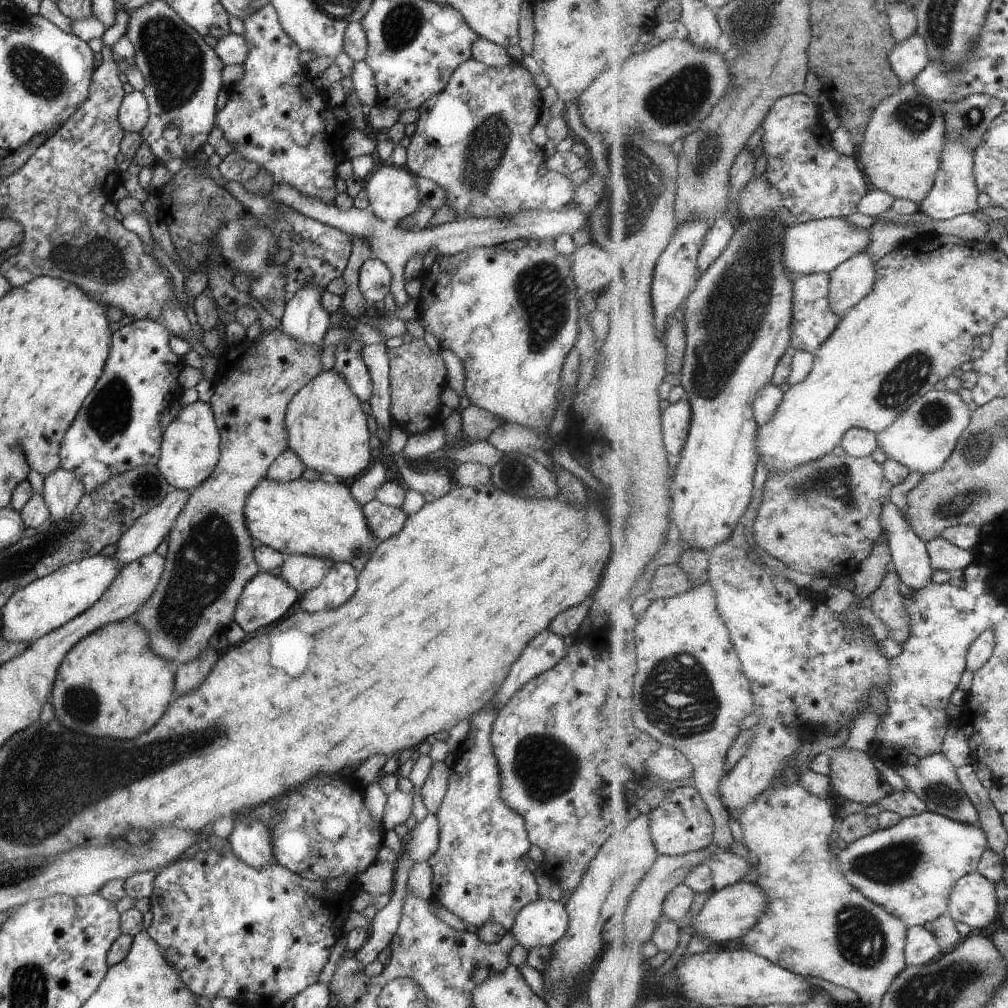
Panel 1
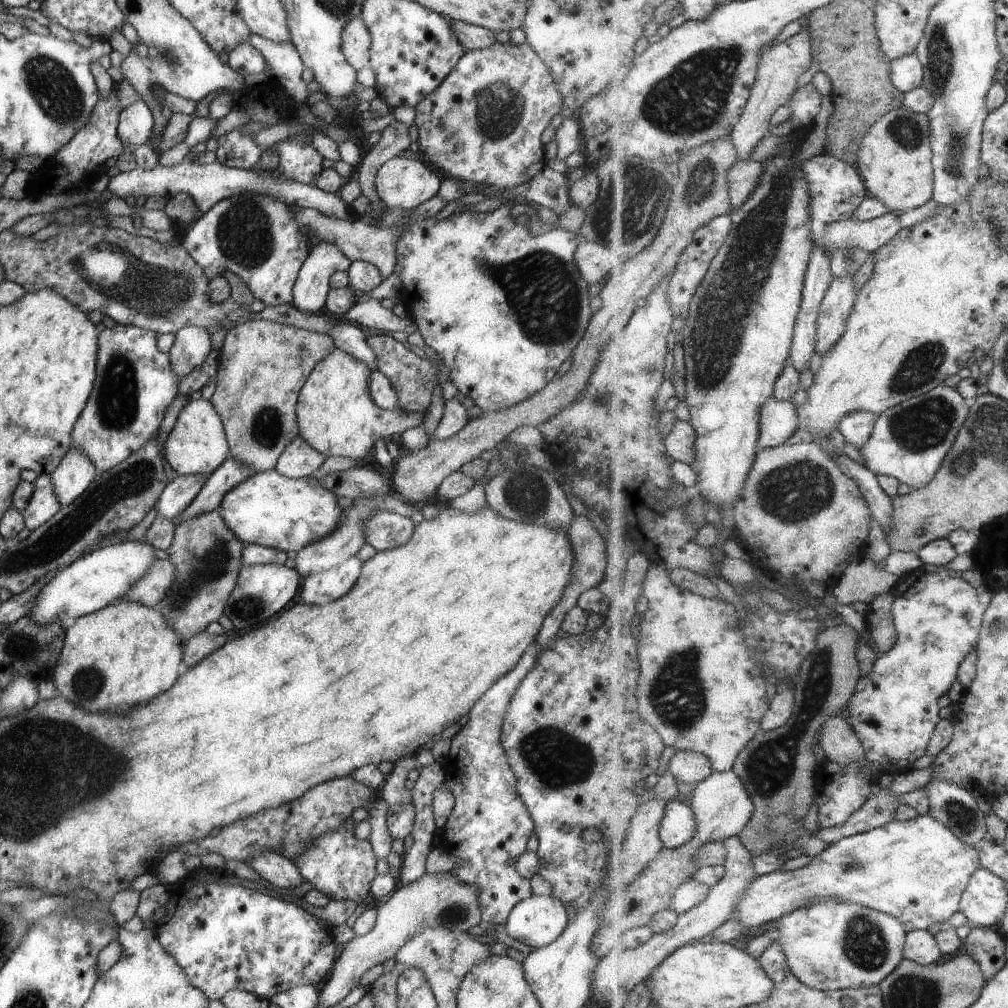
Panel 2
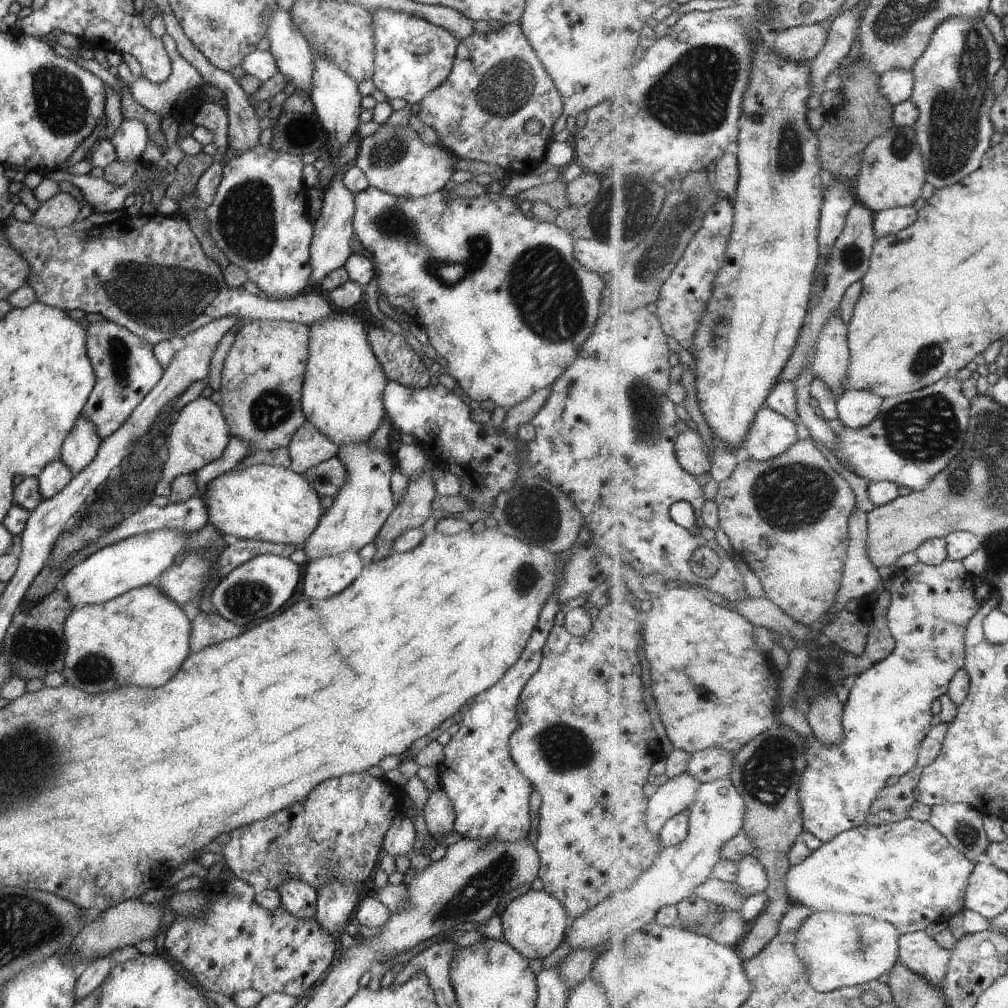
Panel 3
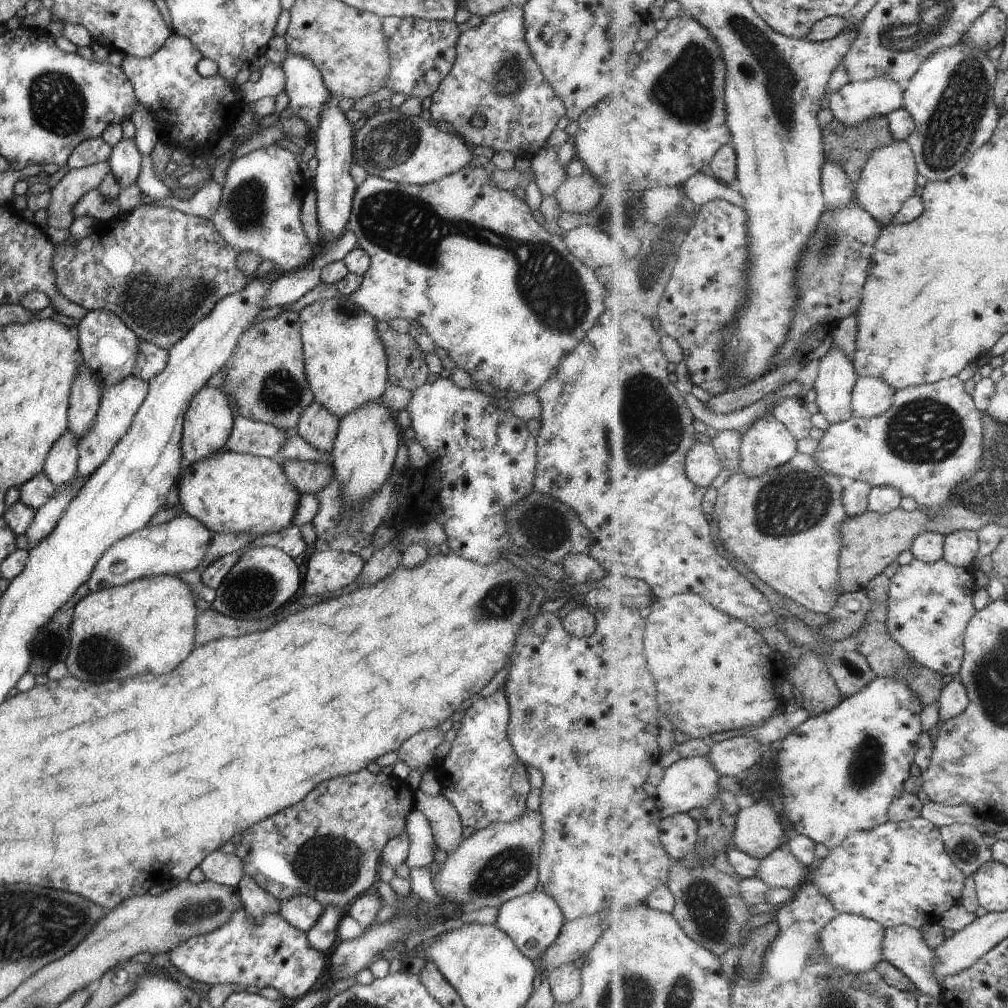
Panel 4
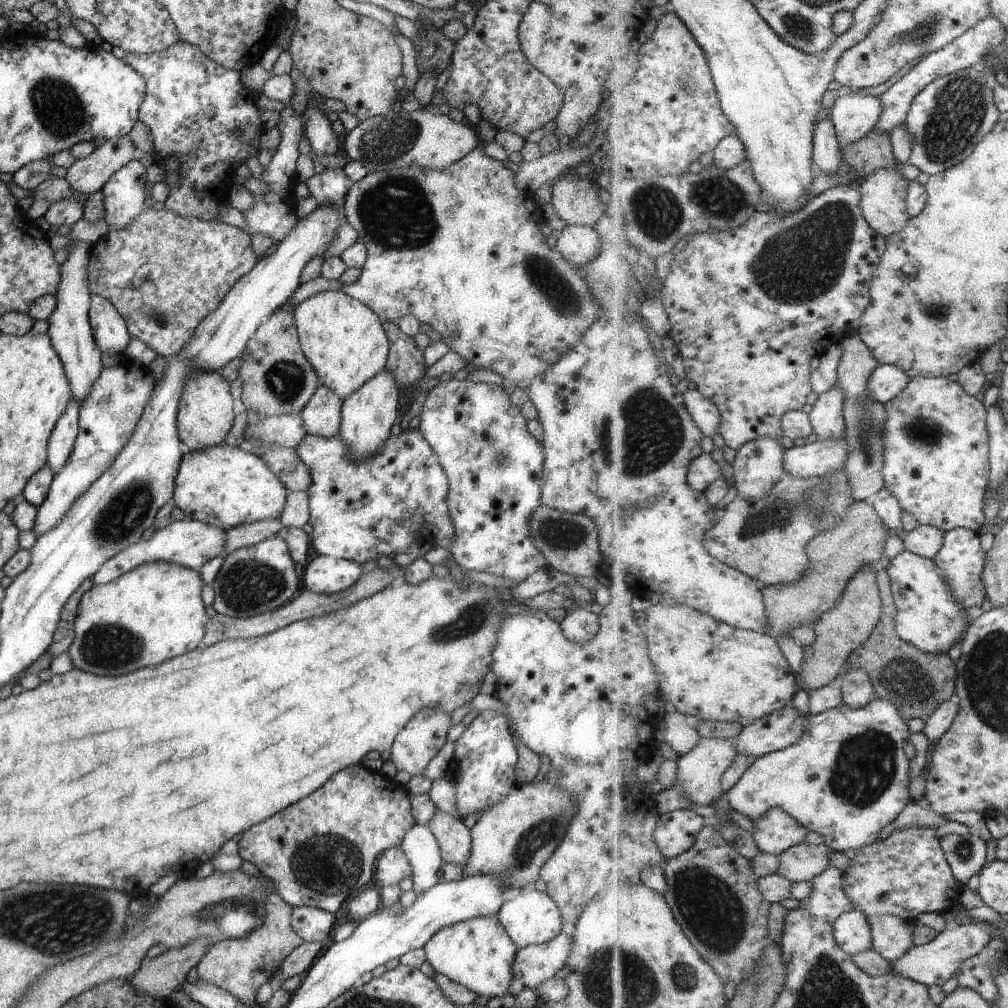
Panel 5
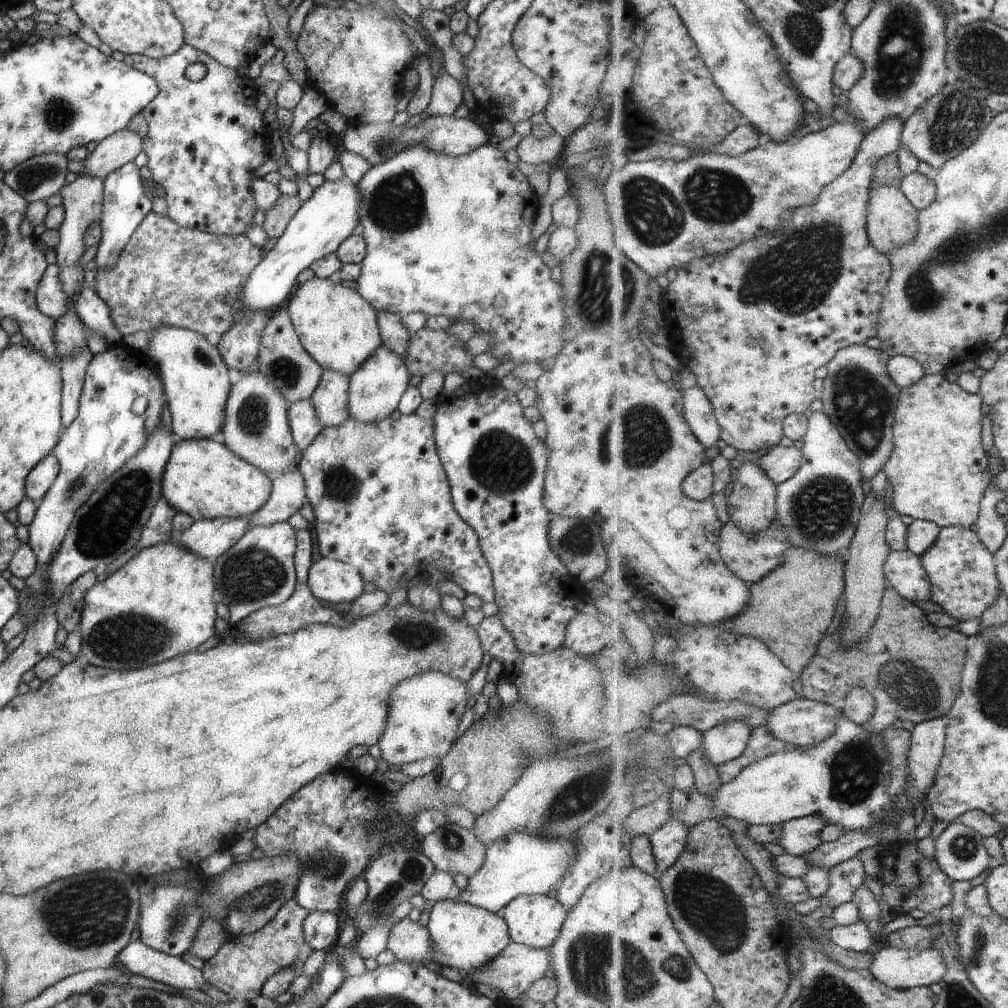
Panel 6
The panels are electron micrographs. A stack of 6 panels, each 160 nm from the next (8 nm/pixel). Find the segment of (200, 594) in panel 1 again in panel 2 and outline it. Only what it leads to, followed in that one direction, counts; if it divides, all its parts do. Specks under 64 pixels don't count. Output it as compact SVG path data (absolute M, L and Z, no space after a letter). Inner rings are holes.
M251 319L231 327L224 334L216 372L215 388L210 398L217 416L219 416L226 443L227 457L236 458L257 471L273 469L279 454L291 439L298 436L295 416L298 390L303 386L312 366L319 362L323 355L335 347L331 337L325 333L316 333L295 328L265 319ZM218 510L175 525L171 544L166 550L169 562L174 566L174 580L167 587L163 598L152 607L163 615L182 642L203 631L209 622L217 622L222 615L224 600L242 567L240 552L245 544L227 528Z

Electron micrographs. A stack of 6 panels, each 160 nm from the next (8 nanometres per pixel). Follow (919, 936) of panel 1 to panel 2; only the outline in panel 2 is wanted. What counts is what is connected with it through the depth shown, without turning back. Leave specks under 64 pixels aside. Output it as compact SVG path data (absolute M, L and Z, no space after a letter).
M916 930L907 933L904 955L907 959L922 965L939 963L945 955L939 948L938 940L929 930Z

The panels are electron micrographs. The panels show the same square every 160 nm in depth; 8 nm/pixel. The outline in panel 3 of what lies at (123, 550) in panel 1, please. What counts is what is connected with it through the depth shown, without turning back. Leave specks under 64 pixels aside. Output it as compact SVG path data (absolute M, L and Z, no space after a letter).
M235 435L230 436L222 453L215 460L208 462L205 466L195 471L197 492L204 490L207 482L218 474L237 466L249 452L251 452L251 448L247 441L237 438Z

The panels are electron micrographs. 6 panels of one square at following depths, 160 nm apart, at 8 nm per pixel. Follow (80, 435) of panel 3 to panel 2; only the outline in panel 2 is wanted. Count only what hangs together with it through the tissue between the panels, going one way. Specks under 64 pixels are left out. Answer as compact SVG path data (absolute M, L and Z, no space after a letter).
M70 444L66 453L61 455L55 470L50 472L52 487L60 504L69 504L77 498L96 475L96 468L87 455Z

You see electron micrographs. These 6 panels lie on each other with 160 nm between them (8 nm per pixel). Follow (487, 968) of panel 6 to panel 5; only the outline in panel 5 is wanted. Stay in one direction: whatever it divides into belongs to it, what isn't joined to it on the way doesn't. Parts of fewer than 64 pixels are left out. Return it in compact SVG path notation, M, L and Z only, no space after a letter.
M565 932L544 943L518 948L512 958L512 979L507 993L516 996L523 988L533 990L540 982L551 978L564 966L569 951L570 938Z

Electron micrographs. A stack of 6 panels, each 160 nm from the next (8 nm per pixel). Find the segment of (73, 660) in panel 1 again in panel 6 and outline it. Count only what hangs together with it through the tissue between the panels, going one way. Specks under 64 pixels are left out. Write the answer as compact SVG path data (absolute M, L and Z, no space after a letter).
M175 541L158 542L137 551L118 570L107 575L103 581L95 584L85 593L84 607L77 626L82 640L80 642L81 656L87 660L85 664L103 667L107 670L129 670L129 668L143 668L143 666L149 666L149 664L157 664L161 660L167 660L167 658L178 654L193 651L194 648L205 642L214 633L216 590L213 571L214 563L208 558L199 556Z

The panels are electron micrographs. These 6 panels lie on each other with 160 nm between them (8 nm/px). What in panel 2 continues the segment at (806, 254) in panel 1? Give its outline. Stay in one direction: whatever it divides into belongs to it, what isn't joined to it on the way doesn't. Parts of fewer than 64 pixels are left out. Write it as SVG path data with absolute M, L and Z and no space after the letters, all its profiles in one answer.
M885 213L870 221L858 221L853 218L826 225L819 238L814 238L815 245L823 245L831 254L839 249L865 249L874 254L878 248L891 242L904 226L900 216Z

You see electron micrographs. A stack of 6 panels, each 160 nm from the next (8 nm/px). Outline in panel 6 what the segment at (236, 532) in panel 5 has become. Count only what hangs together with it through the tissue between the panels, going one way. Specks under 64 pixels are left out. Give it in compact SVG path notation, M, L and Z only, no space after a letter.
M299 469L272 477L272 487L267 500L250 514L248 528L286 521L303 503L307 503L305 483Z

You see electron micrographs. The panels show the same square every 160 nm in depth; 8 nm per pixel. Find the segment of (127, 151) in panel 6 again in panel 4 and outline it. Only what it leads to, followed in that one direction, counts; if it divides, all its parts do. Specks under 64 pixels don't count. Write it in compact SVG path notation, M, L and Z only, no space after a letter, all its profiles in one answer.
M108 160L95 164L69 169L63 177L50 188L50 203L47 211L46 228L68 228L74 220L71 214L73 204L89 189L95 189L110 172Z

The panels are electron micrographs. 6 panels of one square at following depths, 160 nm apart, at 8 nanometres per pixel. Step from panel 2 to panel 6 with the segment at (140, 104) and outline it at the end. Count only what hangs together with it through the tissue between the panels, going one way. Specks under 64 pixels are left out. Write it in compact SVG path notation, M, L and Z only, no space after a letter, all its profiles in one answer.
M129 161L112 170L104 178L102 211L98 222L100 237L97 250L92 258L97 270L110 269L116 263L127 239L139 222L143 220L143 217L151 210L151 201L146 196L149 185L145 184L139 176L139 169L132 161Z

